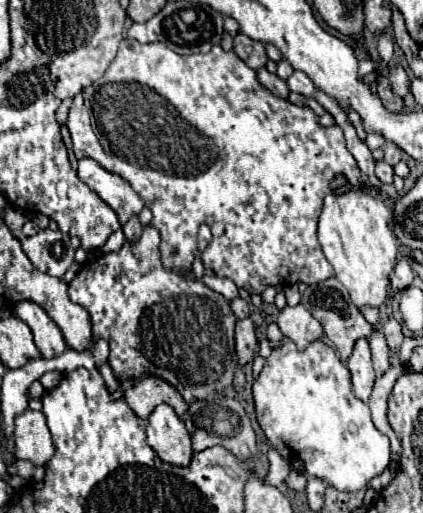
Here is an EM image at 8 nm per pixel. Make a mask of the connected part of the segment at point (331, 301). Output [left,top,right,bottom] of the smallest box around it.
[302,278,374,360]

